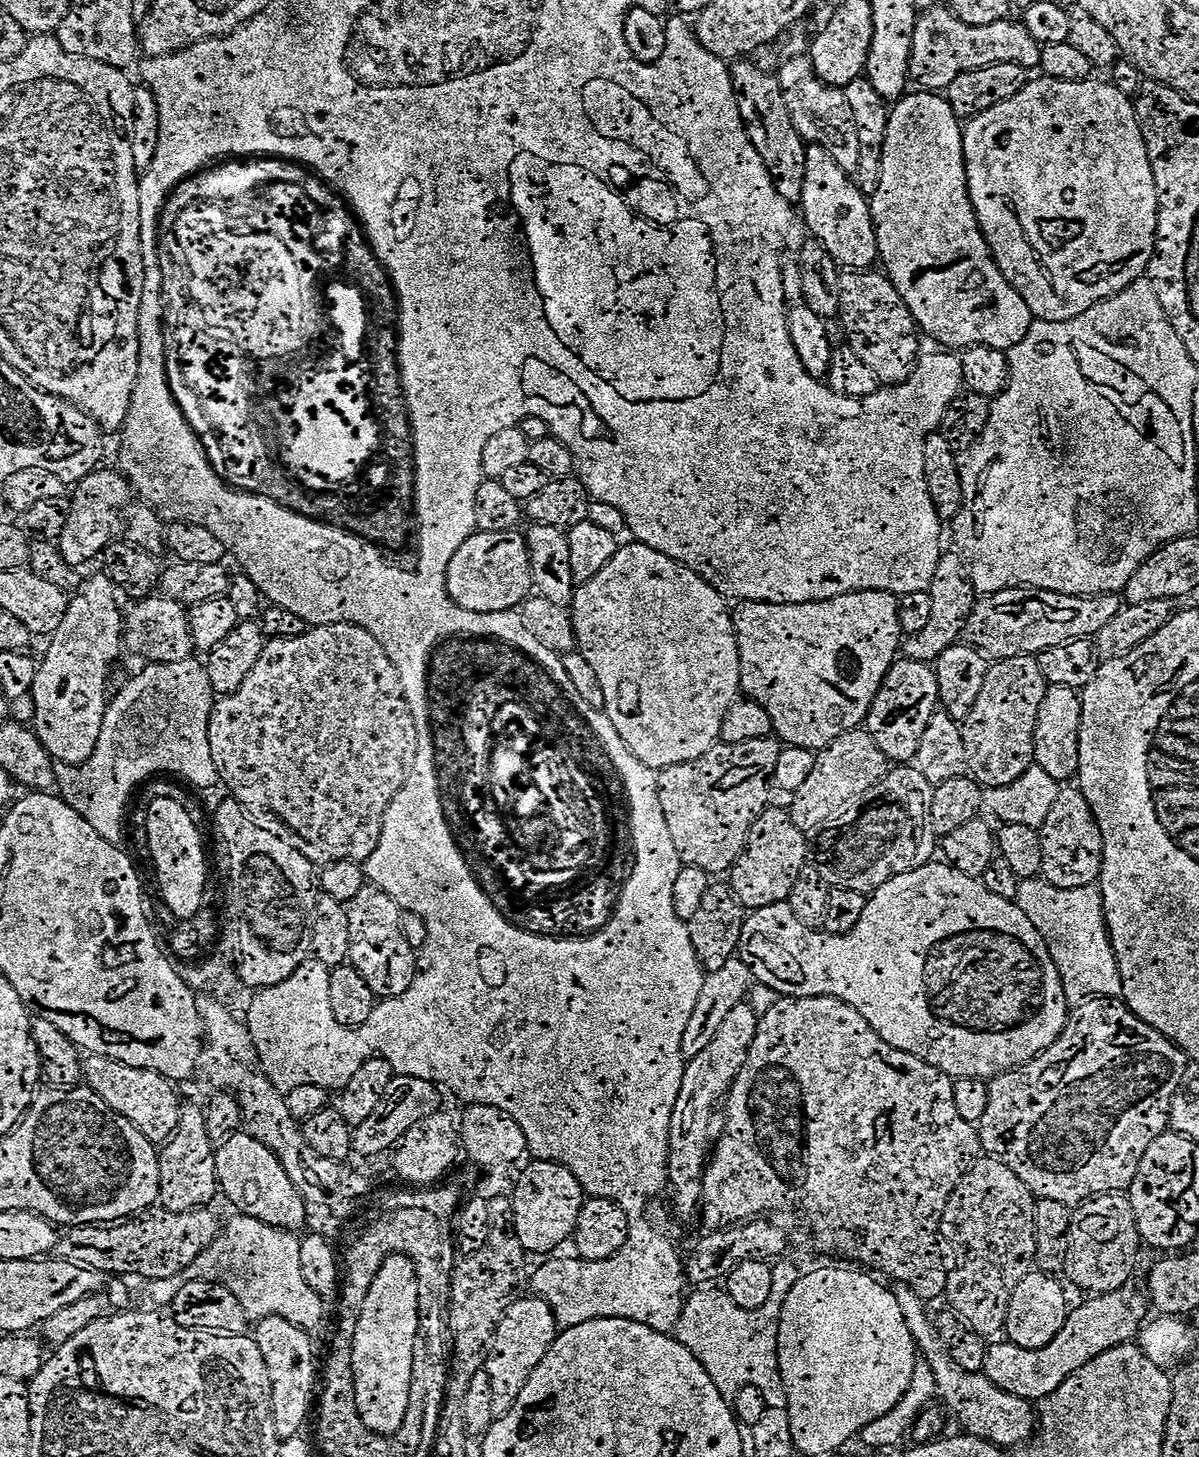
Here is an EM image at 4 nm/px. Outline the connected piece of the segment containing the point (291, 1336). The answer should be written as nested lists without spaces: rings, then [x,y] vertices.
[[[272,1316],[257,1323],[254,1339],[270,1372],[276,1432],[282,1440],[297,1439],[310,1416],[311,1406],[313,1409],[320,1380],[320,1369],[316,1366],[316,1354],[312,1344],[313,1337],[300,1327]]]

